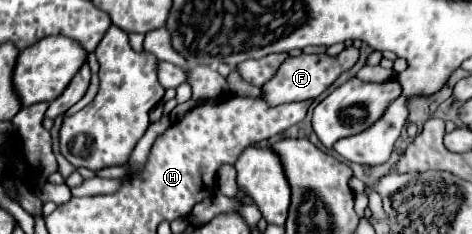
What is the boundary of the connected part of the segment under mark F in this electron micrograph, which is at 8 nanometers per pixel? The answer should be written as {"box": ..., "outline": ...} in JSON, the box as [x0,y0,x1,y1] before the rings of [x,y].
{"box":[261,47,359,107],"outline":[[[345,47],[337,57],[329,57],[329,55],[299,55],[299,57],[287,57],[281,63],[281,69],[277,69],[277,73],[261,87],[261,97],[265,103],[277,107],[277,105],[285,105],[285,103],[293,103],[293,101],[303,101],[303,99],[315,99],[319,97],[343,71],[351,69],[359,59],[359,49]]]}

